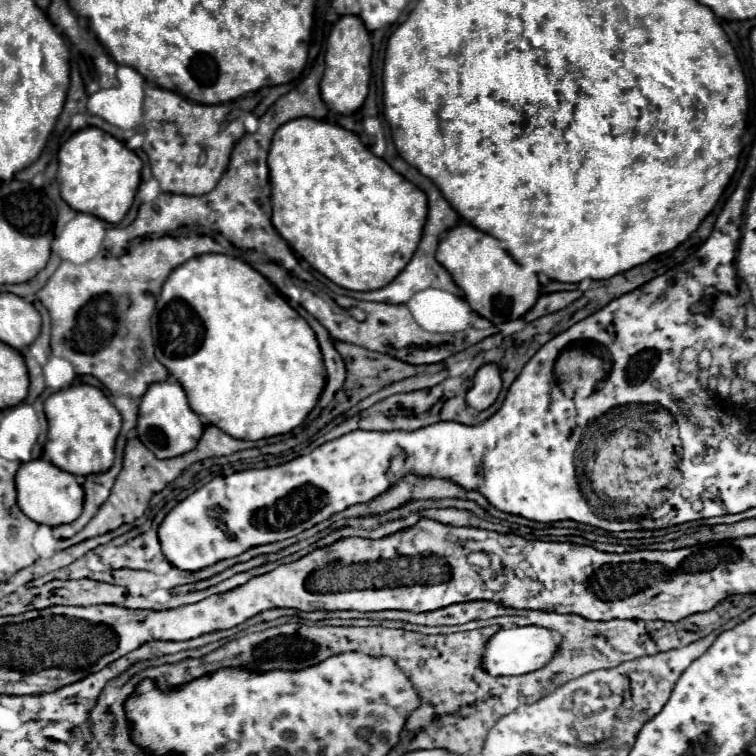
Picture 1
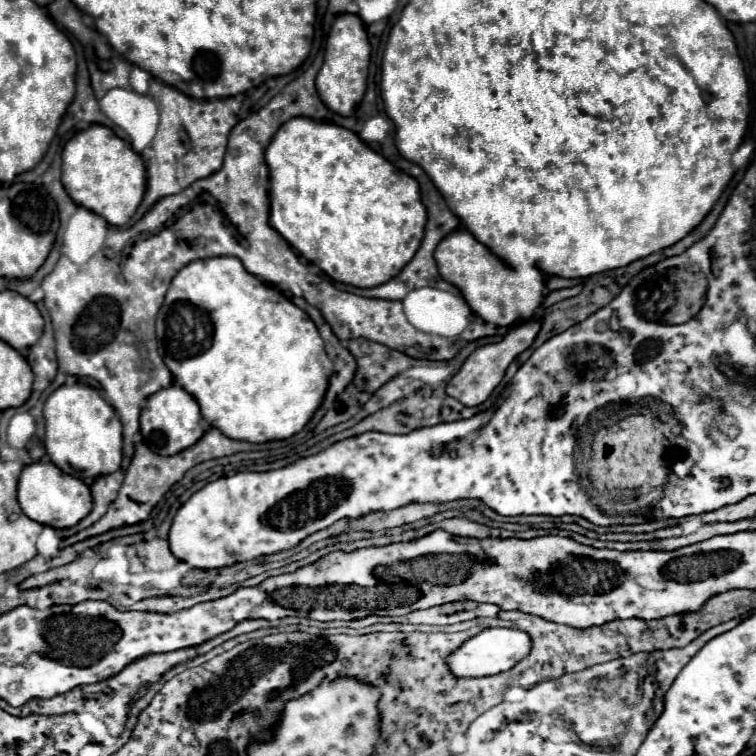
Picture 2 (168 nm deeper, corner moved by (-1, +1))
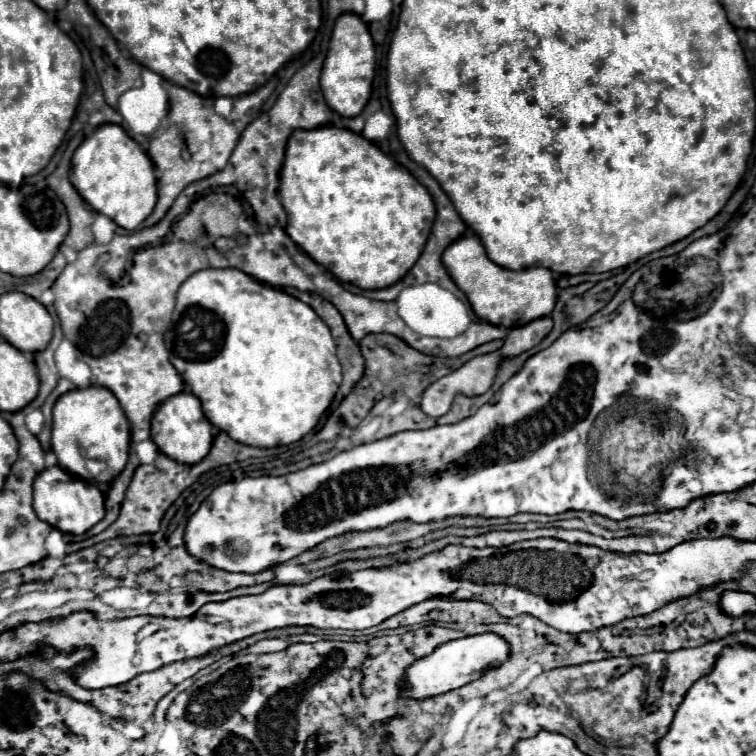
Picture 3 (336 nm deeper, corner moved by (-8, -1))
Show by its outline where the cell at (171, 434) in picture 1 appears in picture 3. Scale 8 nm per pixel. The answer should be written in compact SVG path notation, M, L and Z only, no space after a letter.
M190 392L174 394L166 402L162 402L152 418L152 442L158 446L162 454L180 464L200 462L210 450L212 438L214 438L214 426L204 418L200 400Z

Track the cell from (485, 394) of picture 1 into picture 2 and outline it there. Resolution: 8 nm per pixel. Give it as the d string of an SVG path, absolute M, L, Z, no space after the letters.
M529 320L529 322L525 322L525 324L517 326L517 328L513 328L501 342L497 342L497 344L487 344L487 346L477 348L477 350L463 362L461 370L449 380L449 384L447 384L449 396L457 398L461 404L465 404L465 406L469 406L469 408L483 404L483 402L491 396L491 392L499 386L499 382L503 380L507 366L513 362L513 358L515 358L517 354L521 354L523 350L527 350L527 348L531 346L531 342L533 342L533 338L537 336L537 332L539 332L539 322Z

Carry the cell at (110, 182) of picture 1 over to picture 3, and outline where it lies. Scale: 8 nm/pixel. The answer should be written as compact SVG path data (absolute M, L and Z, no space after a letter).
M118 124L96 128L94 134L76 148L72 156L70 182L96 212L106 214L126 230L134 230L142 224L152 214L158 200L152 160Z

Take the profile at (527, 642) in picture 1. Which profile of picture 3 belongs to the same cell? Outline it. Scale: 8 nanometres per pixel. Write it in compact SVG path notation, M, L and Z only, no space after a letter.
M488 632L488 634L450 640L440 644L432 654L412 662L404 670L402 680L398 682L398 690L402 698L410 698L410 700L424 700L430 696L438 696L480 678L484 670L490 670L492 666L500 666L504 658L508 658L508 642L496 634Z

